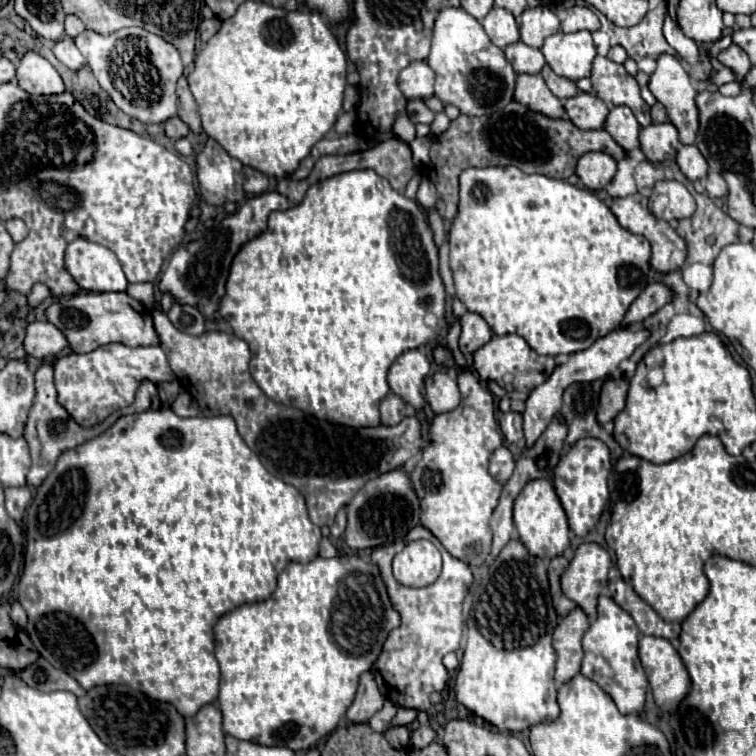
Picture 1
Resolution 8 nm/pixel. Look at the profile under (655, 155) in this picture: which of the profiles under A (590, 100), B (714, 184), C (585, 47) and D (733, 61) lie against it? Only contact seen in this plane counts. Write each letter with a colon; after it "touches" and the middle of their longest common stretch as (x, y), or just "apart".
A: apart
B: apart
C: apart
D: apart

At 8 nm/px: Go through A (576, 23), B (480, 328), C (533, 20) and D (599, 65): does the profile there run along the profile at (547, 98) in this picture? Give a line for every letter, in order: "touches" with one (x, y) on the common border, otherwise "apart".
A: apart
B: apart
C: apart
D: apart

